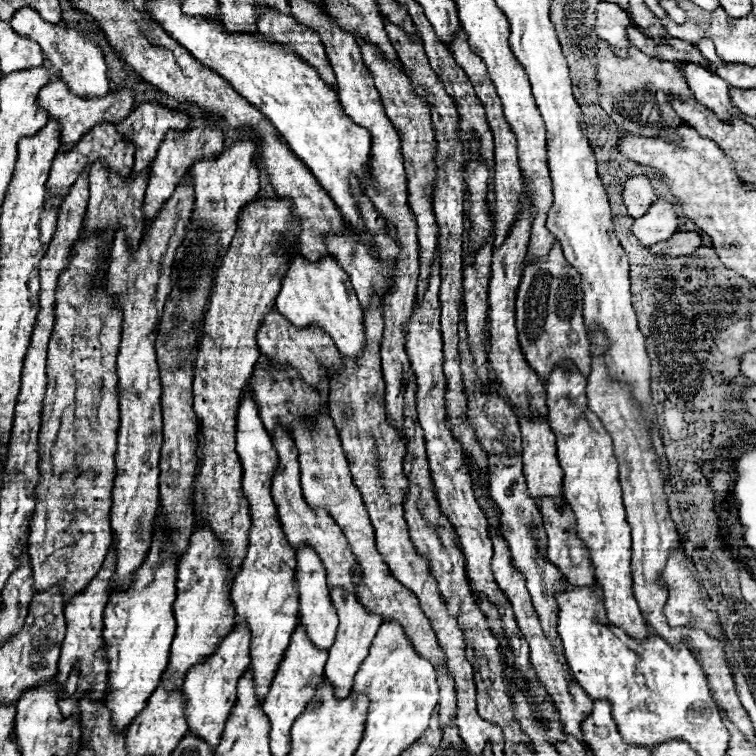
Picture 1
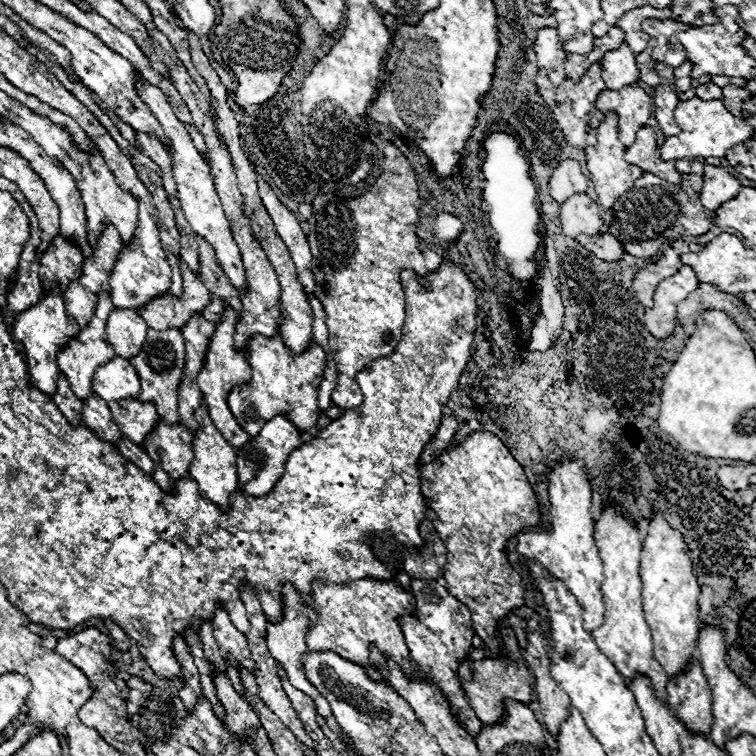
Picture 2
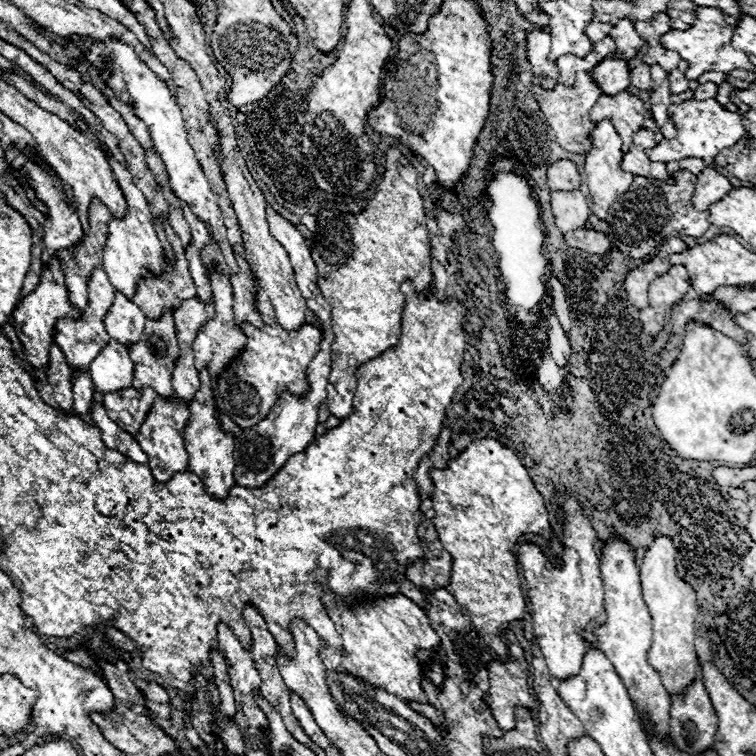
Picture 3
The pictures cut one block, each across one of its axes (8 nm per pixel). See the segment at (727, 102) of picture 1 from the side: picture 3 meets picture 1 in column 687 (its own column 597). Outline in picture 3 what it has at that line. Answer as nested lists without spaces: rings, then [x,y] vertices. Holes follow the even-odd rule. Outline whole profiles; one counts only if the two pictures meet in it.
[[[606,56],[596,64],[592,76],[608,96],[618,94],[630,86],[630,68],[622,56]]]

